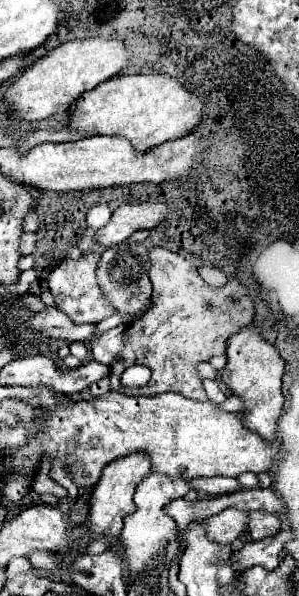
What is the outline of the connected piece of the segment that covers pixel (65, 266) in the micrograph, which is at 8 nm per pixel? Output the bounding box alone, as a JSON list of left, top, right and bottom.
[47,250,113,324]

